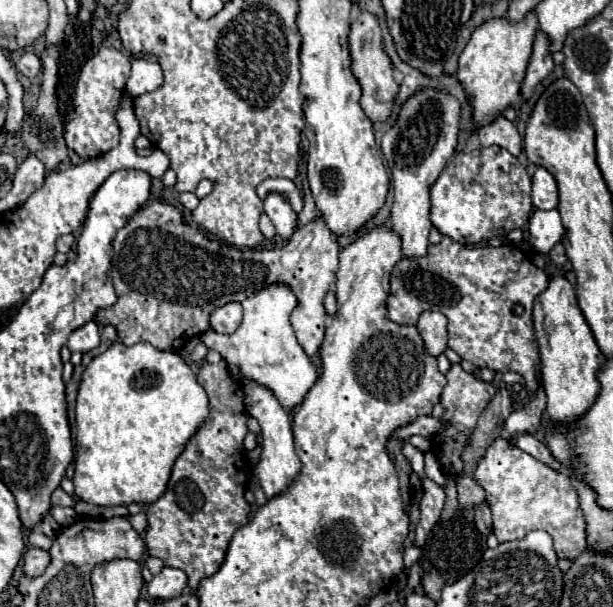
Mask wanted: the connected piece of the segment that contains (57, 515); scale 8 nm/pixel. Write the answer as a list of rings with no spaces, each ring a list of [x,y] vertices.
[[[52,507],[50,513],[52,513],[52,517],[54,517],[62,527],[72,525],[72,523],[76,521],[76,517],[78,517],[72,507]]]

